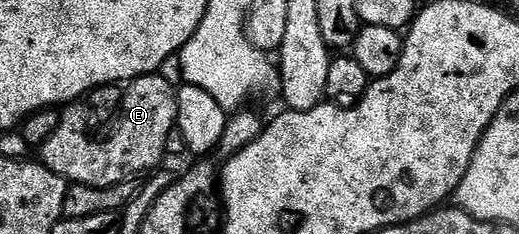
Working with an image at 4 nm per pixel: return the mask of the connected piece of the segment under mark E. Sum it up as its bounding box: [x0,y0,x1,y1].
[41,73,176,186]

